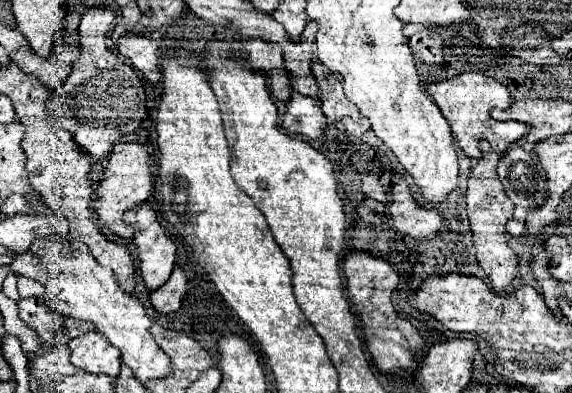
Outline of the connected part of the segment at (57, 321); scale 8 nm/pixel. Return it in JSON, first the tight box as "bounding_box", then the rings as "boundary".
{"bounding_box":[16,297,64,351],"boundary":[[[24,297],[16,305],[18,317],[38,333],[38,337],[46,345],[44,351],[50,351],[58,343],[58,333],[62,331],[64,317],[52,313],[44,303],[38,303],[34,297]]]}

